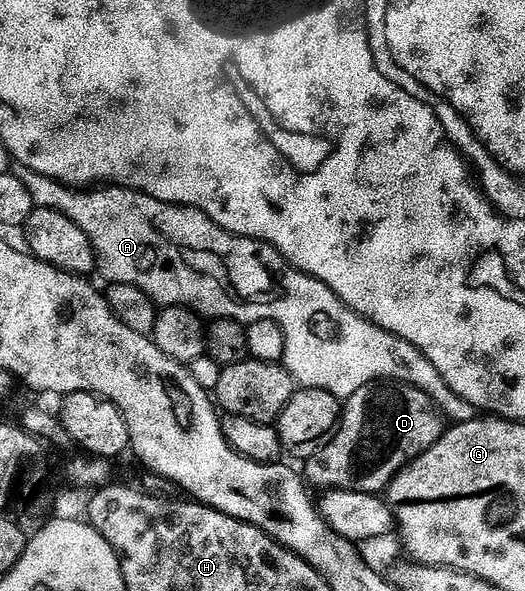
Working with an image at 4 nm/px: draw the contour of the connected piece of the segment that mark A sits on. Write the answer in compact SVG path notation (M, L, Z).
M19 166L16 174L20 181L24 181L24 185L28 189L28 193L32 193L32 201L35 207L51 207L53 211L64 213L64 217L68 217L72 221L76 221L76 225L80 225L80 229L84 229L84 233L88 233L88 237L92 241L95 253L98 254L97 270L102 271L102 275L106 278L107 284L112 283L127 283L128 285L136 285L140 289L144 289L144 293L148 293L148 297L154 300L155 304L162 307L188 307L191 311L198 312L199 315L207 320L213 321L216 319L234 319L237 323L249 325L256 319L271 319L280 325L280 329L286 338L286 358L284 366L294 378L295 384L299 388L315 387L316 389L324 389L328 393L332 393L337 399L343 401L352 398L362 387L369 387L379 381L397 381L400 383L411 383L416 389L425 391L427 397L438 406L439 411L447 420L453 421L455 424L467 423L476 417L476 408L468 401L464 401L455 391L450 388L444 381L444 377L440 375L436 369L436 365L432 365L432 361L428 361L428 357L424 357L424 353L414 347L408 341L404 341L400 337L396 337L392 333L388 333L384 329L380 329L375 323L369 323L363 315L357 315L354 310L341 299L331 287L321 283L319 279L313 279L310 275L305 275L303 271L298 270L282 254L271 247L268 243L262 243L259 239L246 239L242 235L231 235L229 231L225 231L222 227L208 218L197 207L175 207L172 203L161 203L158 199L153 199L150 195L144 195L140 191L131 191L124 187L107 186L105 189L94 189L89 193L79 193L73 187L67 187L58 182L52 177L44 177L44 173L36 173L31 167Z

